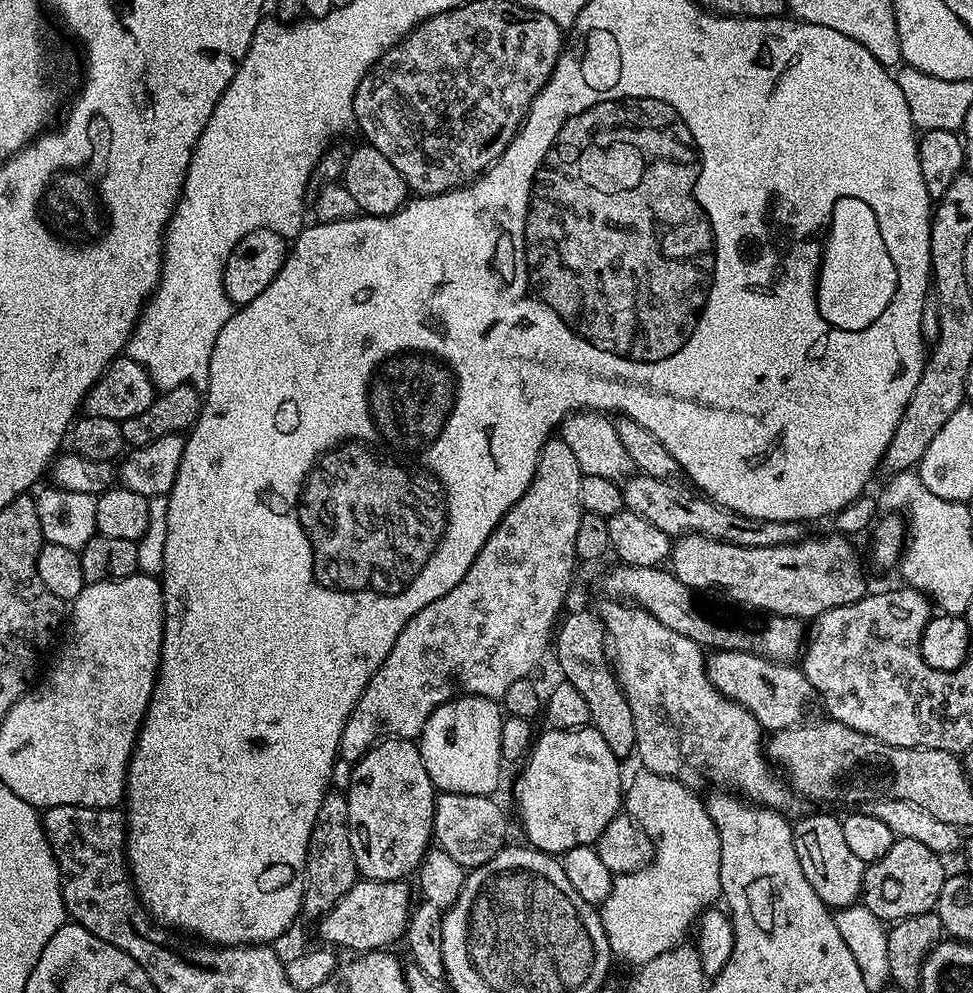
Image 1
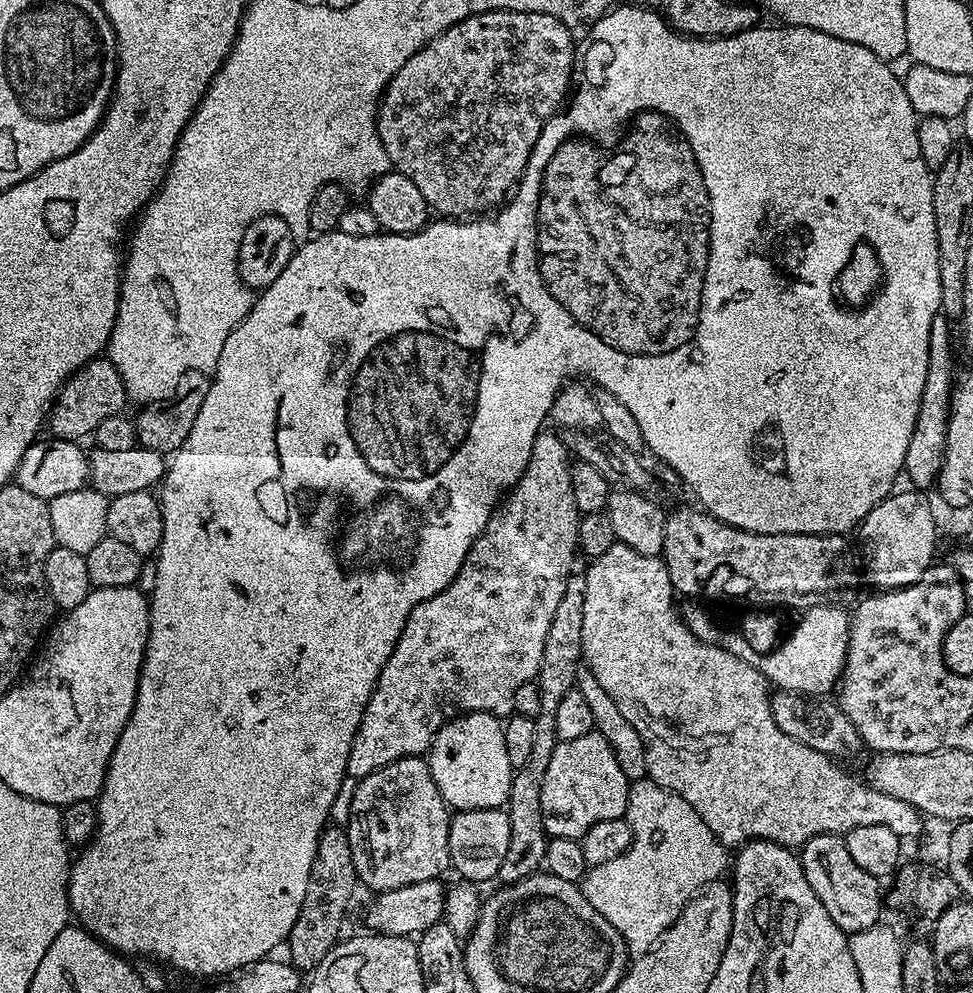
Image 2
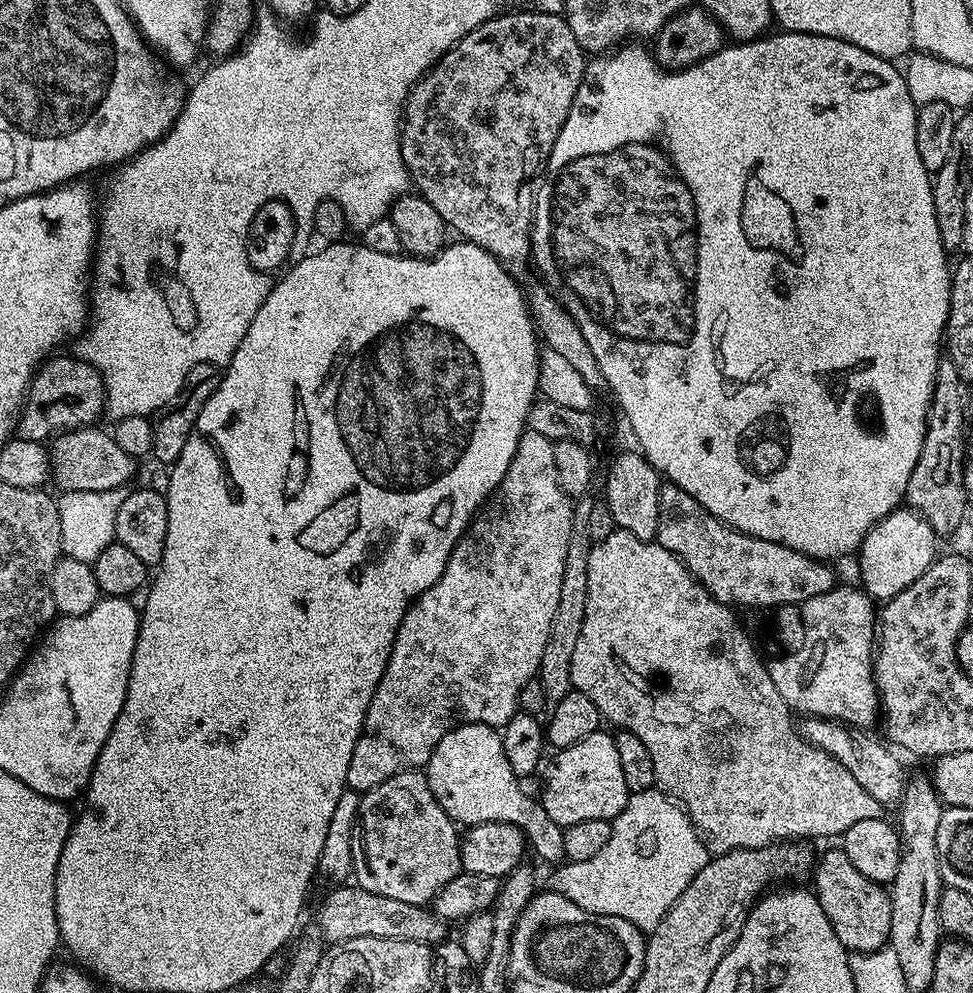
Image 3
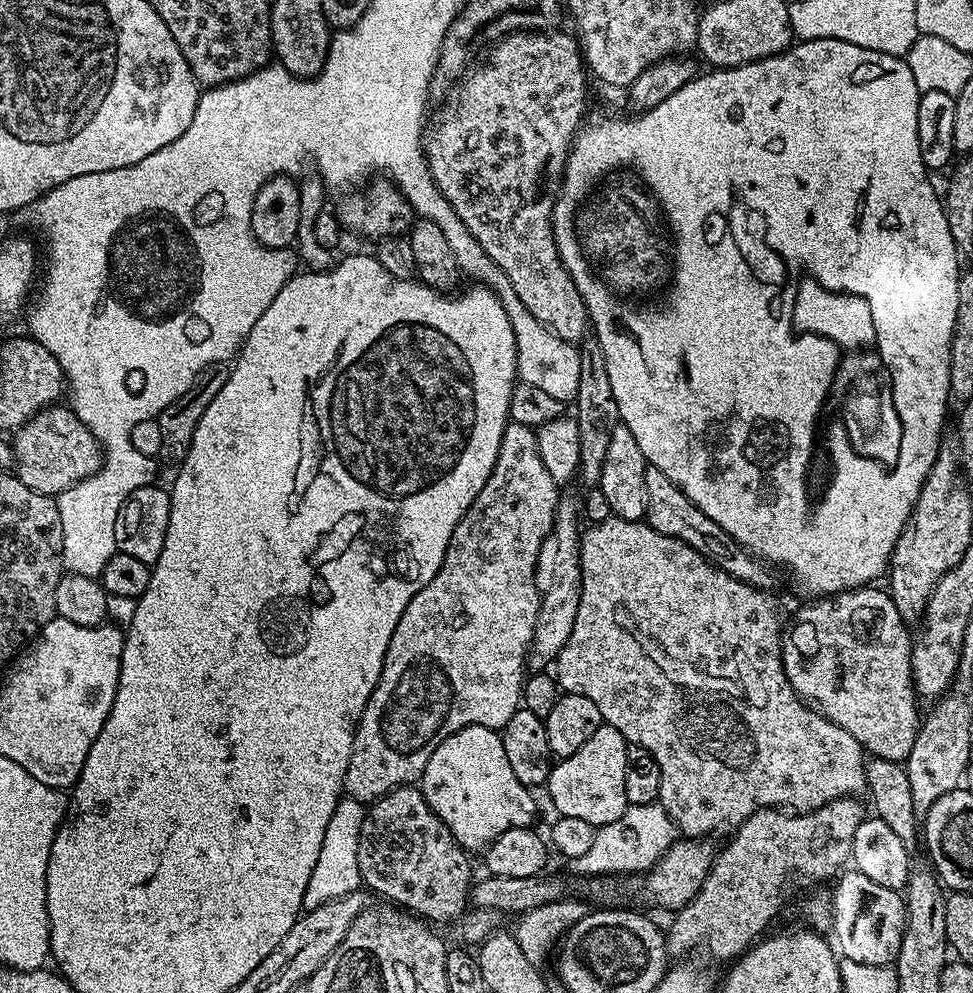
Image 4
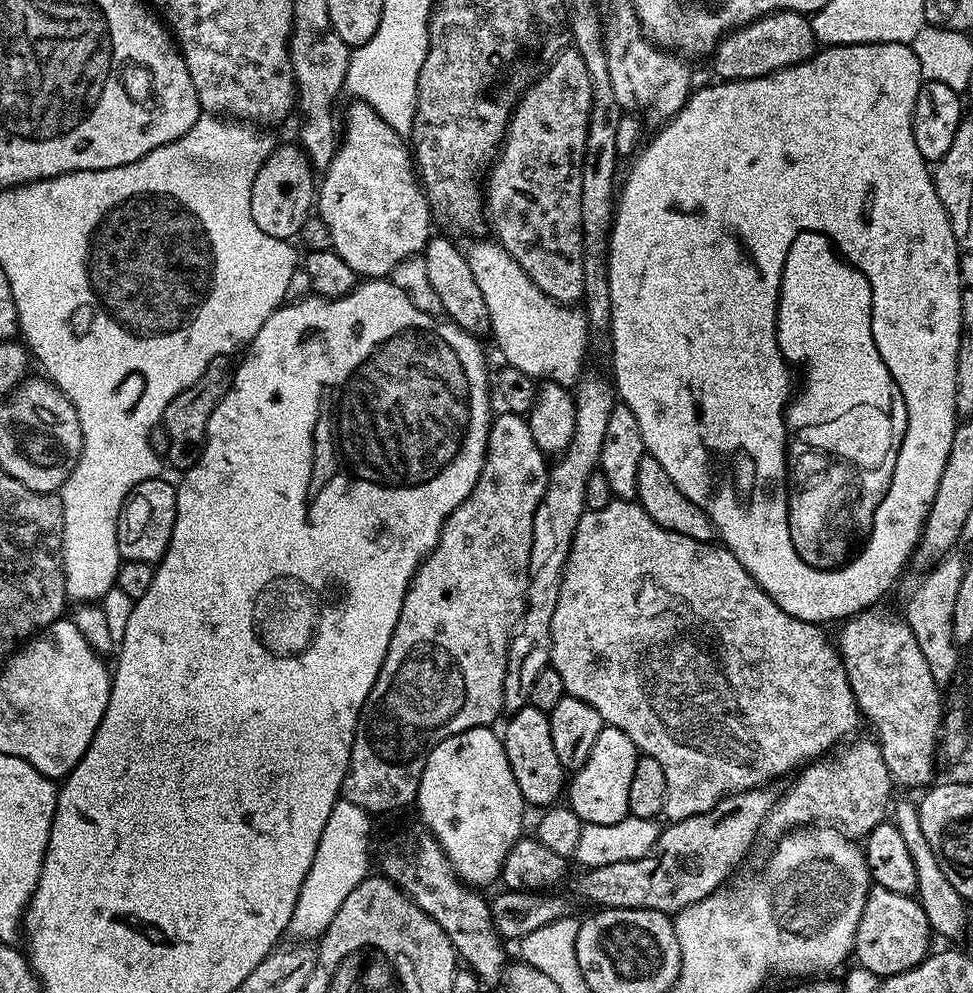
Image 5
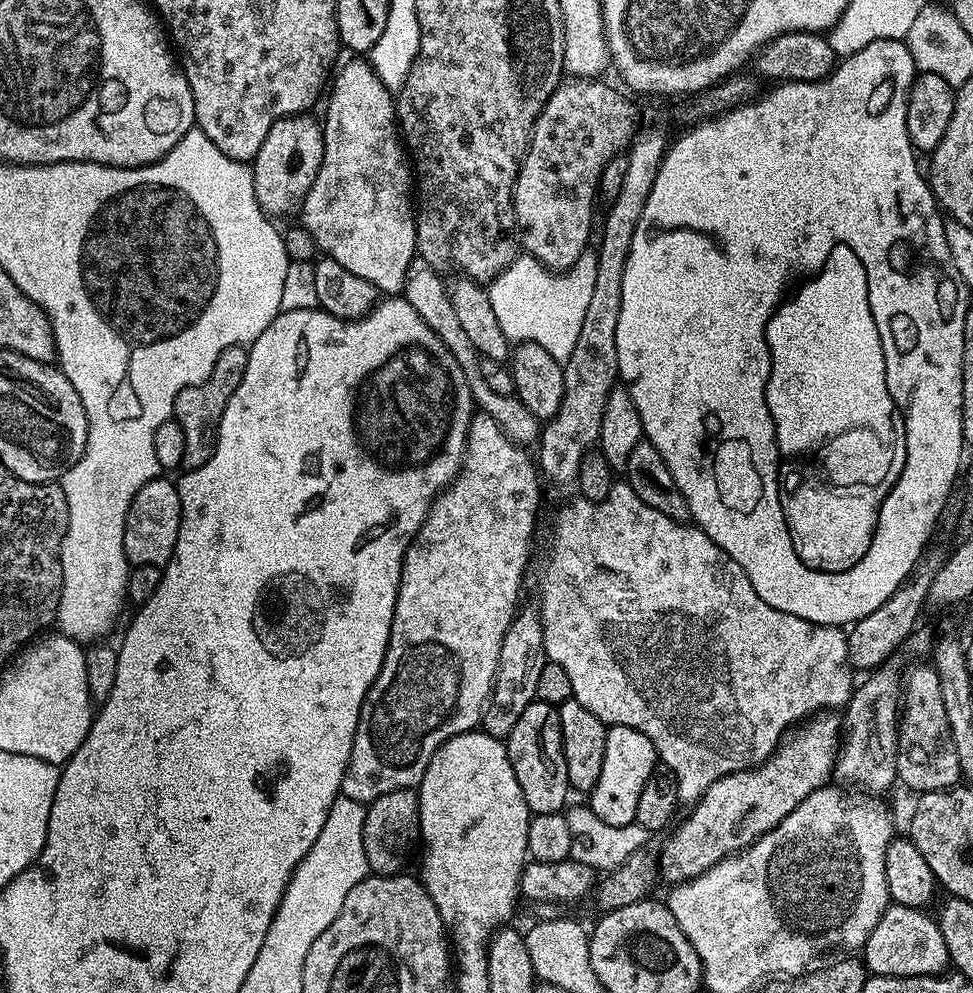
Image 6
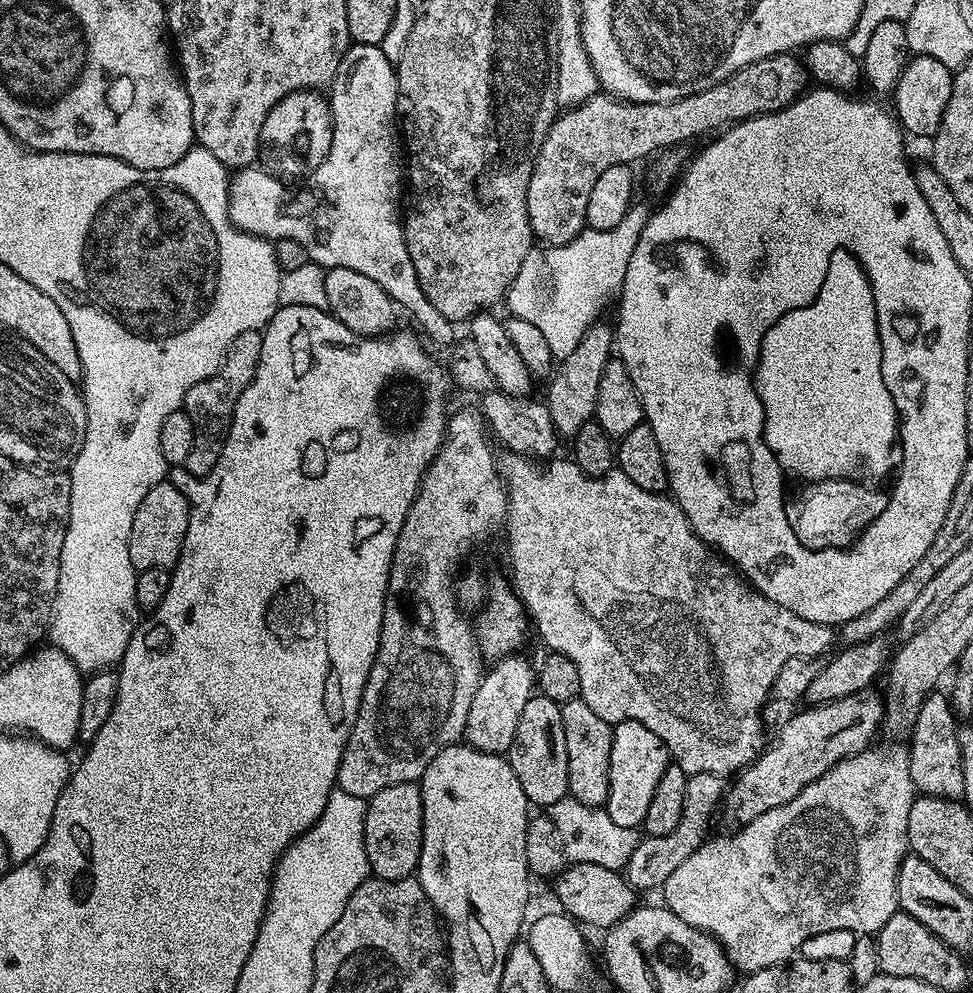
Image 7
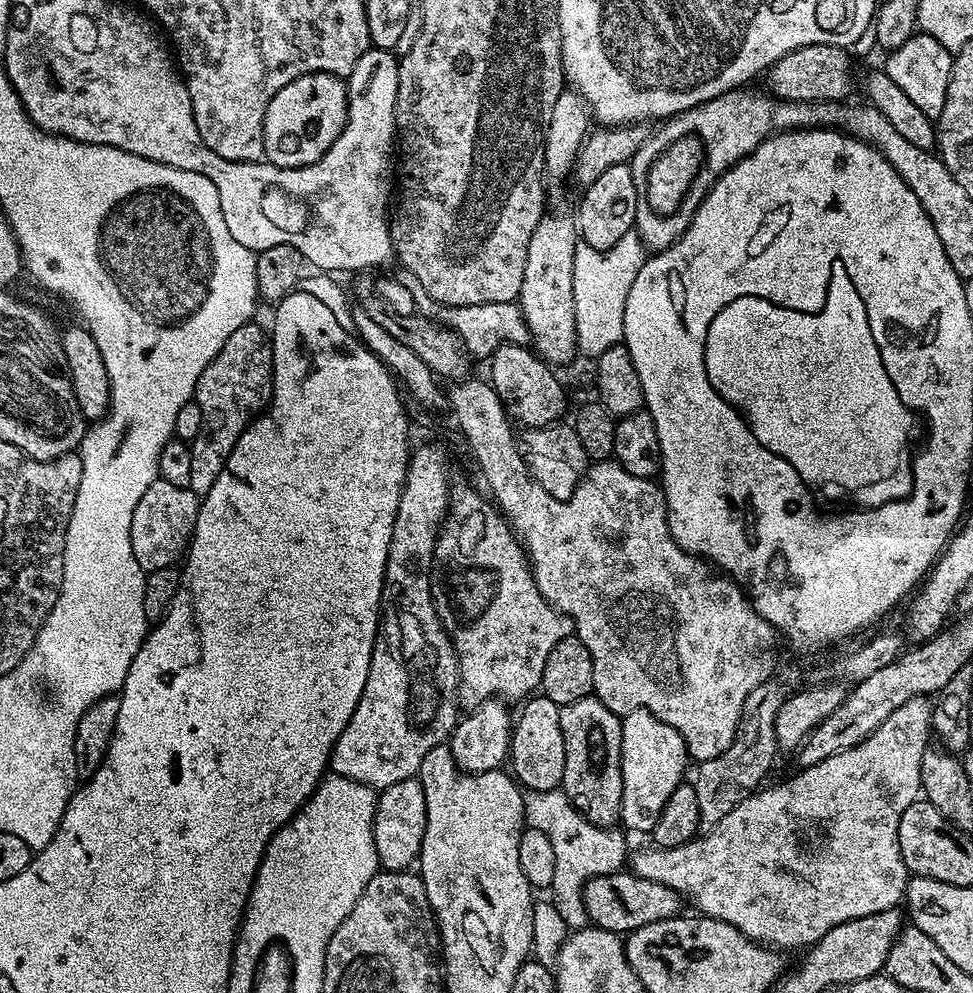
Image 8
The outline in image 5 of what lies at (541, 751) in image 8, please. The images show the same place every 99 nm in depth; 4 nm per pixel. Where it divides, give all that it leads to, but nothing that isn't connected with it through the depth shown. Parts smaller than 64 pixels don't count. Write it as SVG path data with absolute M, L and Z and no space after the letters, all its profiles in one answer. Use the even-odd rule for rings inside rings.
M529 706L511 713L507 719L508 725L505 726L504 732L502 731L502 739L510 770L514 770L514 778L518 782L518 790L522 790L529 805L555 805L559 801L556 799L559 796L561 799L566 788L566 770L558 762L558 753L554 751L554 738L550 738L548 713Z

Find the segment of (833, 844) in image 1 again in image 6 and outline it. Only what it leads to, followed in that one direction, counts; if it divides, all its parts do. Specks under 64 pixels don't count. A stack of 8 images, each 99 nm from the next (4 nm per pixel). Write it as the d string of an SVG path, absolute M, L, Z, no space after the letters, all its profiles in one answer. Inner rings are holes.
M905 904L889 906L862 946L865 969L877 976L935 976L943 973L950 964L946 938L942 938L939 923L933 917L931 920L926 913L918 908L908 908Z

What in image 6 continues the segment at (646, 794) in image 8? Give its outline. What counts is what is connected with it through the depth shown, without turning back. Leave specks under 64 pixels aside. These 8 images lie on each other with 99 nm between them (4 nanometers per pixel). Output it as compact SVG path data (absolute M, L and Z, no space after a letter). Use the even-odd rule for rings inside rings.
M613 724L608 728L606 738L606 754L602 758L602 774L598 774L596 787L590 793L590 807L602 822L614 826L626 826L636 819L638 797L642 794L642 786L658 767L656 747L636 728Z

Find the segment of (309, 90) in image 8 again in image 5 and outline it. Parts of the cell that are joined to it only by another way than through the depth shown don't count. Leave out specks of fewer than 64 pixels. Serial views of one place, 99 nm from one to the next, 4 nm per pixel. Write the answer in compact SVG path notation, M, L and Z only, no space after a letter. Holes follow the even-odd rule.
M299 143L284 144L281 148L280 145L273 147L266 162L262 162L250 190L250 214L254 214L254 222L258 222L258 230L262 230L262 234L291 241L292 236L305 231L305 224L318 196L317 181L312 179L312 164Z

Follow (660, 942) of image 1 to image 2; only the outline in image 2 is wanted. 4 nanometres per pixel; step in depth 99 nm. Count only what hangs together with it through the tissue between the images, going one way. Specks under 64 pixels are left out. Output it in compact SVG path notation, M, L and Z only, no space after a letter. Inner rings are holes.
M653 780L631 781L626 819L632 831L628 851L618 858L610 858L610 862L602 866L588 868L582 880L582 891L590 906L594 906L594 910L598 910L598 914L602 914L602 918L606 918L606 922L610 922L610 926L622 934L629 953L639 954L659 942L662 933L676 921L681 910L701 888L725 875L730 856L710 826L698 818L698 810L694 810L686 798L658 786Z

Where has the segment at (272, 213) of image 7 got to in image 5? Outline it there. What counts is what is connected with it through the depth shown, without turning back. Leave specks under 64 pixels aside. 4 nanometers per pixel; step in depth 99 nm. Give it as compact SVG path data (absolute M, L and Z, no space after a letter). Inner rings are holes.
M352 102L344 116L344 126L342 122L342 139L318 184L318 216L328 227L330 248L345 260L357 277L387 277L394 266L402 262L402 258L419 256L428 245L434 217L417 176L413 157L405 141L369 104Z

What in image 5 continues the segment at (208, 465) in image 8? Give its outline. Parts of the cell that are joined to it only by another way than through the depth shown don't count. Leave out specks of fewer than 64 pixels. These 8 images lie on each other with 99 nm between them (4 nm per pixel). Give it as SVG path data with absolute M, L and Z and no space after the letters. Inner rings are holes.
M214 357L208 363L208 369L204 371L202 378L198 378L198 382L194 382L194 386L182 390L182 394L175 396L170 402L170 406L166 406L162 427L170 438L167 463L172 463L174 467L180 468L179 470L187 470L196 465L200 451L204 448L210 414L214 414L214 406L218 406L218 402L226 394L226 390L232 387L233 371L234 364L229 357Z

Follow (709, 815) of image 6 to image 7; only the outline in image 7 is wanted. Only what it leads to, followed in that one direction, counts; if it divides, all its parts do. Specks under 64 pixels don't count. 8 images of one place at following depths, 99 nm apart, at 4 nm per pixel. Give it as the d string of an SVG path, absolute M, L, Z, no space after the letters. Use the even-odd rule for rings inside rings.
M872 688L855 692L854 695L848 695L846 698L835 700L832 703L807 707L806 711L804 709L797 711L790 722L779 729L776 742L770 748L765 747L756 759L733 779L737 780L733 784L731 781L727 785L722 801L722 816L724 812L725 822L736 824L732 826L743 826L754 818L766 814L766 810L774 810L778 806L798 798L798 794L802 794L802 790L806 790L806 786L810 786L810 782L822 778L822 774L829 772L839 760L844 760L854 753L863 752L869 747L873 743L872 736L880 724L882 726L885 714L883 697Z

